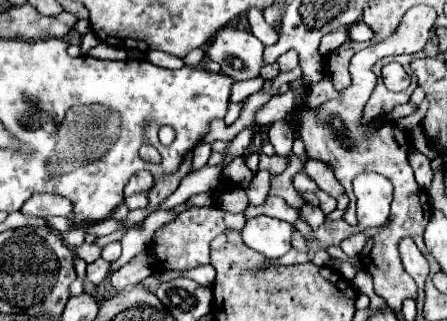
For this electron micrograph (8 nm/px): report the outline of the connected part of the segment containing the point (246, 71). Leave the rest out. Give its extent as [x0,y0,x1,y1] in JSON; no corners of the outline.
[206,27,264,81]

